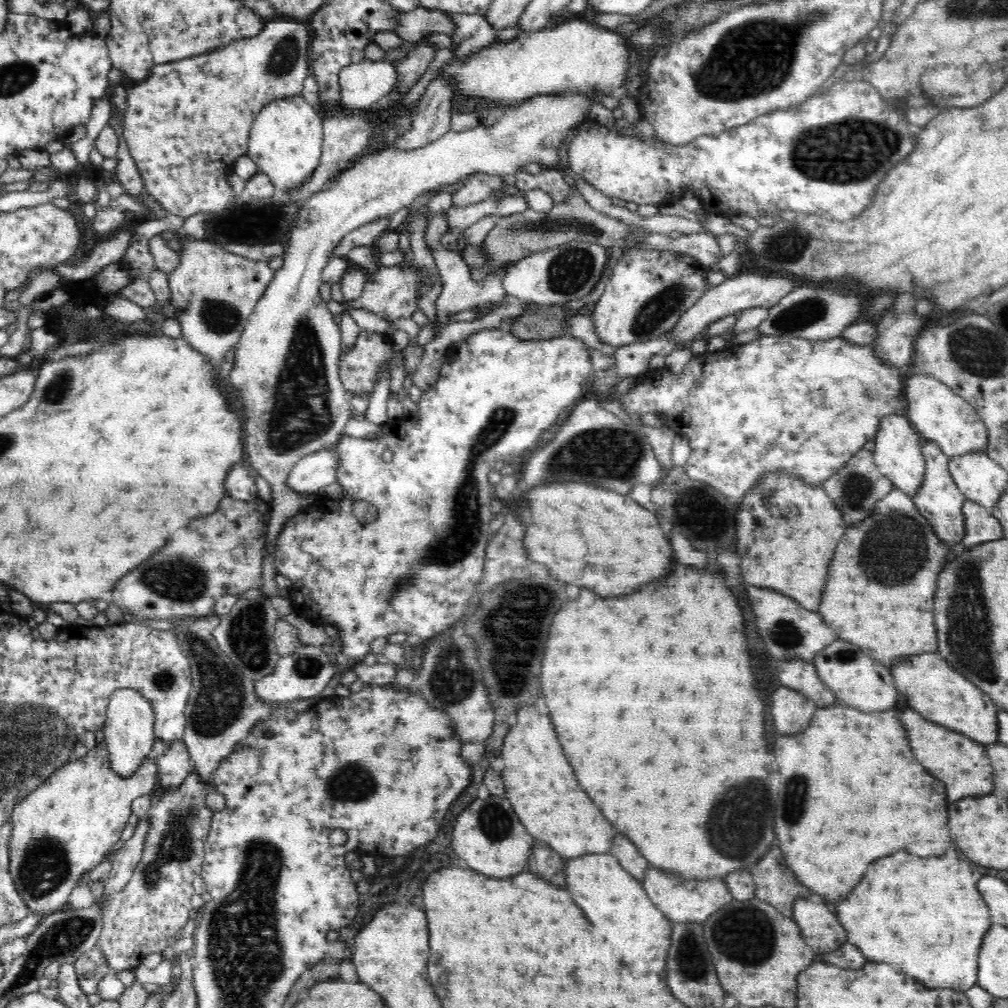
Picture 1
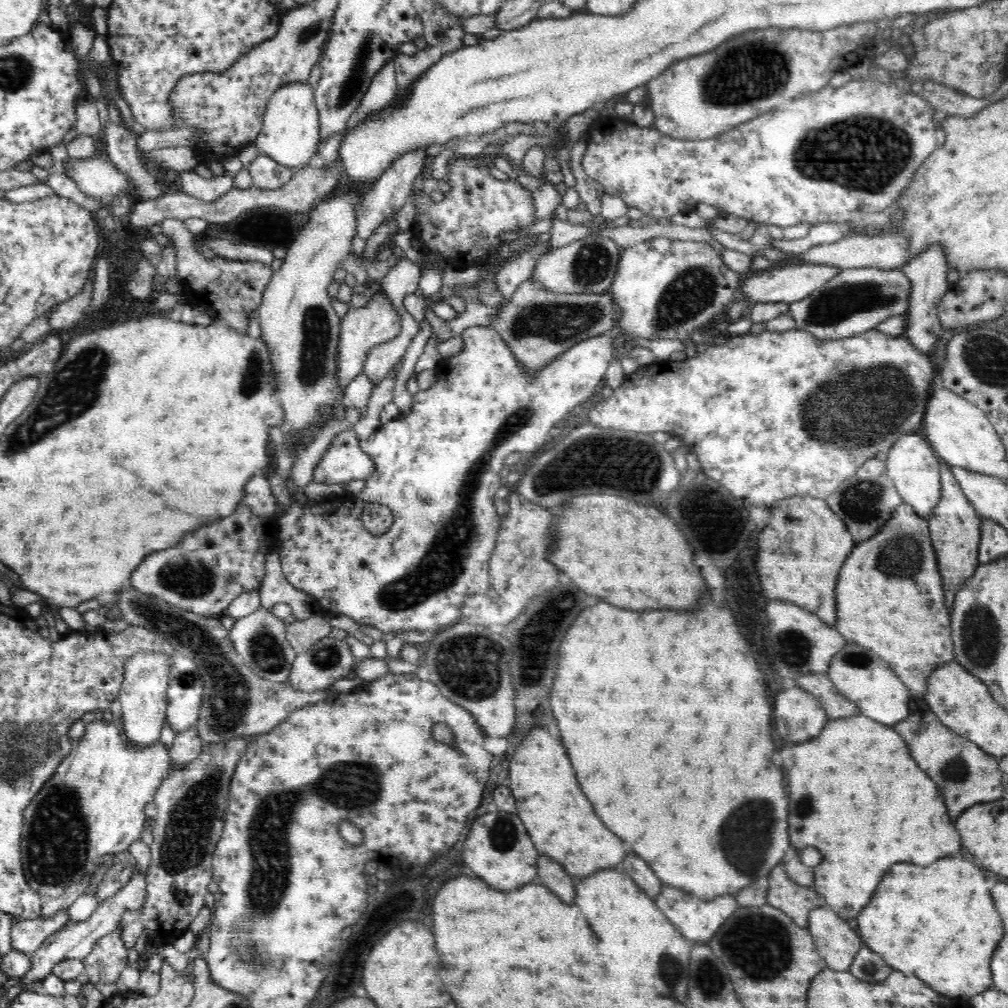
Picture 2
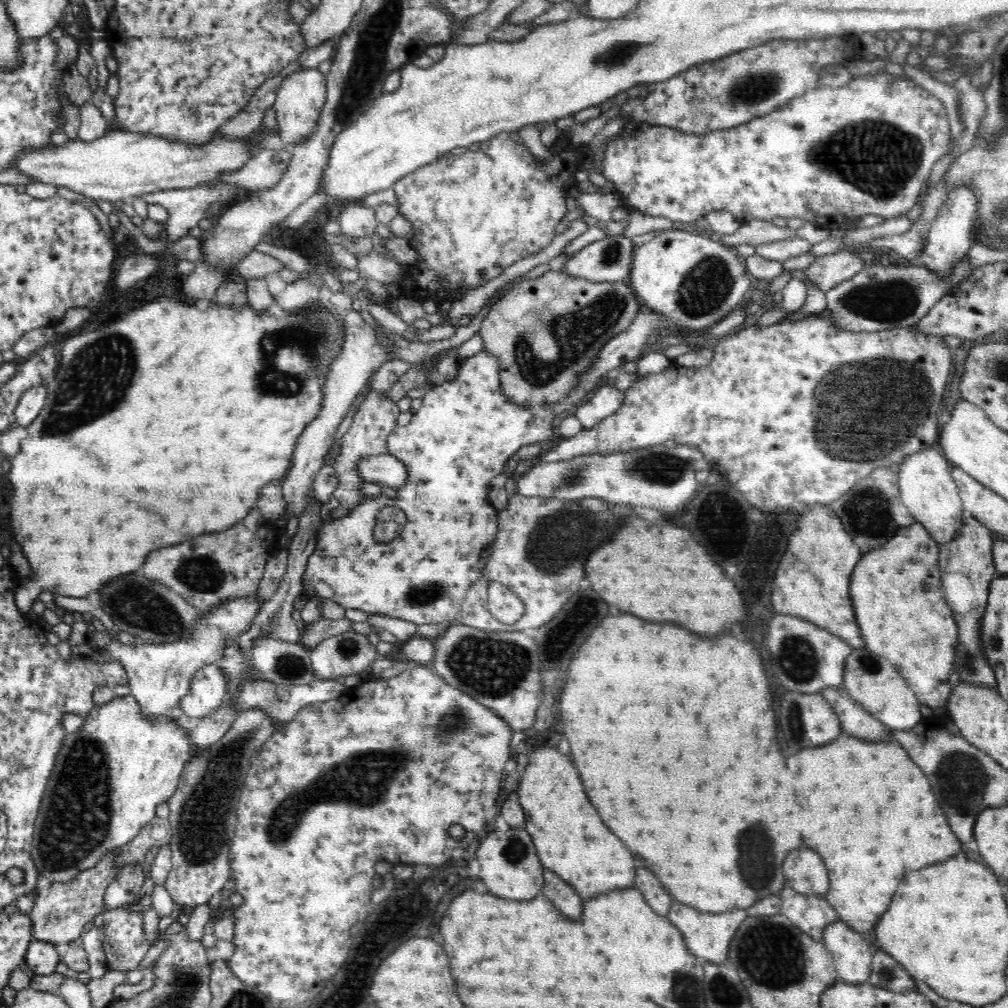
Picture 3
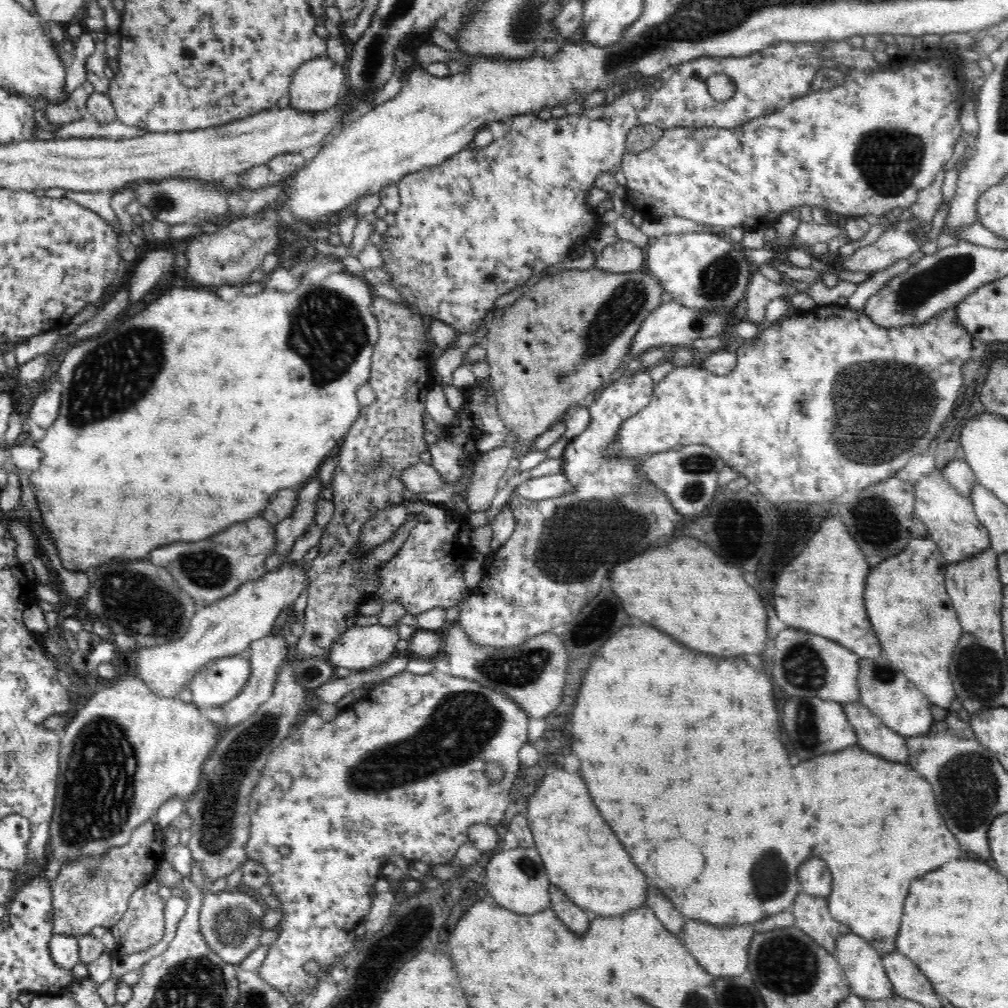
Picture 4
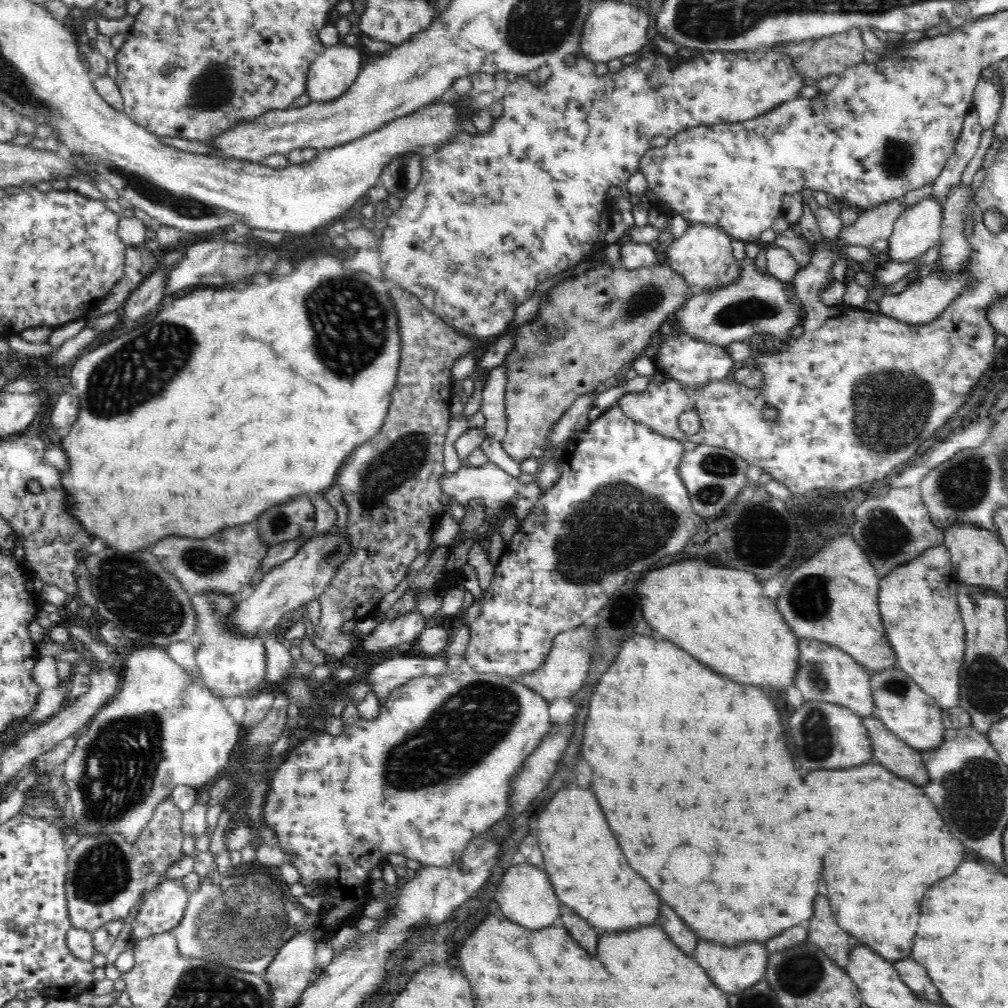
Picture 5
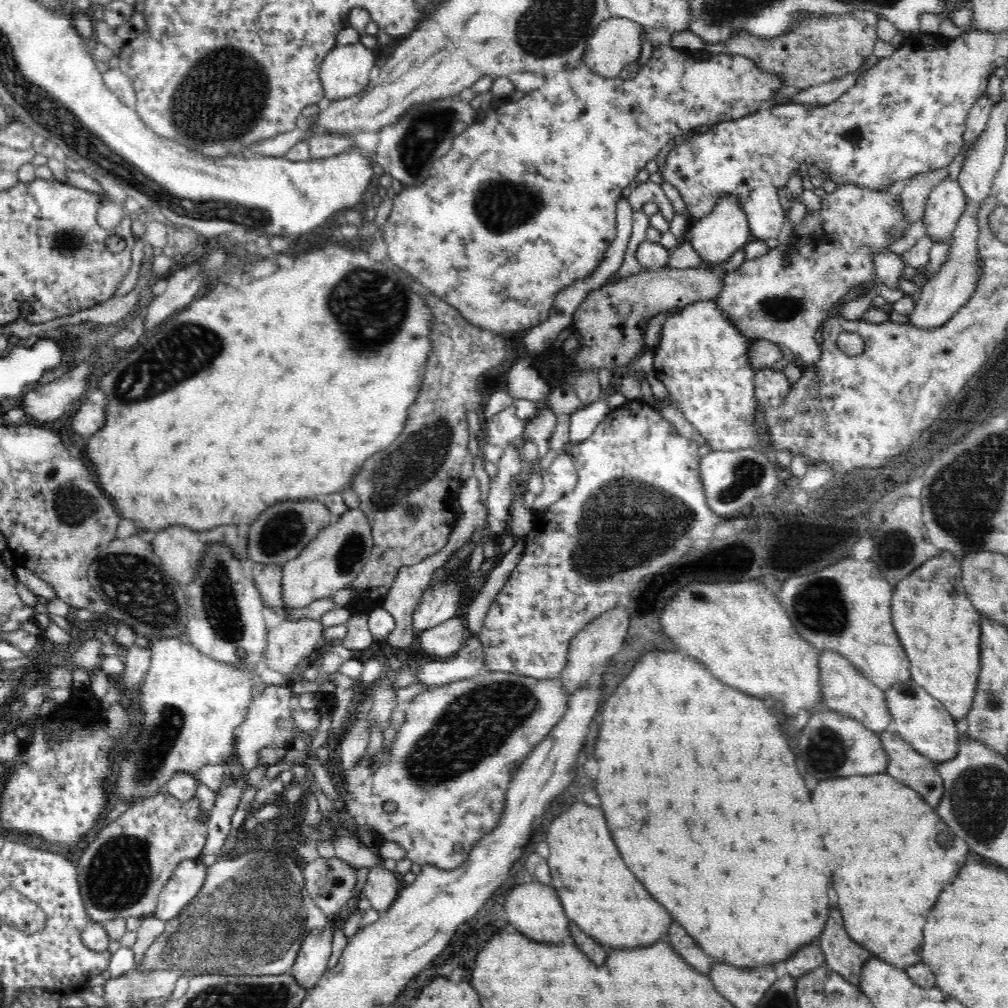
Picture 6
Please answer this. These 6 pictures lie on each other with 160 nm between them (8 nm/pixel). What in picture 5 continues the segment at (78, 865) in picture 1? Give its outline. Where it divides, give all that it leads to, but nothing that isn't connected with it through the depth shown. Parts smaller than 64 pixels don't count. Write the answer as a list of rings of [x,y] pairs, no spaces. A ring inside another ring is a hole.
[[[137,646],[136,650],[119,664],[121,669],[123,669],[119,689],[114,693],[114,698],[110,698],[94,713],[94,720],[90,722],[88,730],[84,732],[84,736],[82,738],[78,737],[78,744],[76,744],[74,752],[70,754],[70,758],[64,764],[63,779],[68,788],[70,788],[70,794],[67,794],[67,796],[68,802],[70,802],[70,816],[72,816],[72,822],[74,822],[74,830],[78,830],[80,834],[96,834],[96,836],[116,834],[121,836],[124,842],[132,842],[144,830],[144,827],[152,818],[155,808],[164,799],[170,797],[173,788],[186,785],[200,790],[214,782],[216,775],[220,772],[220,768],[224,768],[228,764],[229,753],[232,752],[232,748],[236,748],[236,742],[240,740],[242,727],[232,719],[230,712],[222,703],[223,698],[216,698],[216,695],[209,694],[207,688],[201,684],[200,678],[186,672],[180,664],[176,664],[167,654],[166,648],[156,646],[148,648],[143,646],[140,648]]]

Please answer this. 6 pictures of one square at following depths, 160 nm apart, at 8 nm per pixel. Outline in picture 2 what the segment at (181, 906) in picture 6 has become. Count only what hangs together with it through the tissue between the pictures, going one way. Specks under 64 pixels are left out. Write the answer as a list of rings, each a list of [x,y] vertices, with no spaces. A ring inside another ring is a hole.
[[[120,924],[110,933],[99,938],[93,946],[92,952],[83,960],[84,971],[92,984],[112,984],[118,980],[120,973],[128,968],[128,950],[120,935]]]

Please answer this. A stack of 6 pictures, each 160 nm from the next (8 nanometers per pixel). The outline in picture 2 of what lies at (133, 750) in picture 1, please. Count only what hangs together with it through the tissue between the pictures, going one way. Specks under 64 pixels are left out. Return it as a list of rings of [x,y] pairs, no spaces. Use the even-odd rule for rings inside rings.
[[[152,652],[138,653],[125,663],[123,683],[117,698],[122,710],[122,733],[127,738],[129,746],[152,746],[160,738],[162,727],[167,720],[167,690],[172,664],[170,655]]]

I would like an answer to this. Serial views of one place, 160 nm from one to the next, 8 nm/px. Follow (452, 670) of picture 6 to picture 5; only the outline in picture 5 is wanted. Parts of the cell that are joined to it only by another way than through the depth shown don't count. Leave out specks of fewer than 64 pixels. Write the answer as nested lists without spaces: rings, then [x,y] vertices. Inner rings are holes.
[[[443,654],[429,658],[403,655],[398,658],[386,658],[384,662],[374,665],[362,682],[368,683],[370,690],[385,700],[394,688],[412,680],[413,677],[426,676],[426,674],[438,676],[450,672],[446,660]]]

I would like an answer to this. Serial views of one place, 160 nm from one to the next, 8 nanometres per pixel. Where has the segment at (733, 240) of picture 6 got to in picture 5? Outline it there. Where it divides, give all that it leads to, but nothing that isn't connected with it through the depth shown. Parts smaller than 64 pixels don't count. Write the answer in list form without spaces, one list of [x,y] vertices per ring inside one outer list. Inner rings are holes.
[[[698,223],[690,224],[683,235],[667,246],[668,268],[676,271],[684,279],[685,286],[696,293],[720,290],[740,280],[742,268],[732,255],[733,238],[718,226]]]

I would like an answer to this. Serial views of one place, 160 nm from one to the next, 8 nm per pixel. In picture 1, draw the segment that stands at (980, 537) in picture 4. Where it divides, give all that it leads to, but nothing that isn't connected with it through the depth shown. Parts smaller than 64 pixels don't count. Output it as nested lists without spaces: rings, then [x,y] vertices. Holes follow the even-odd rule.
[[[890,412],[879,418],[873,437],[875,447],[872,452],[877,469],[889,478],[893,486],[912,497],[921,484],[925,468],[925,460],[922,458],[920,450],[922,436],[911,425],[907,417]]]

